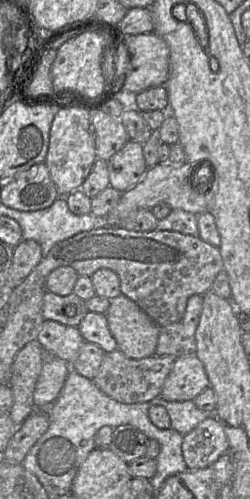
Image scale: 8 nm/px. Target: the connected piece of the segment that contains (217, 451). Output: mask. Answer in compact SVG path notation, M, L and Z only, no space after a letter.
M215 415L200 422L182 441L183 459L190 470L212 465L228 450L226 433Z

